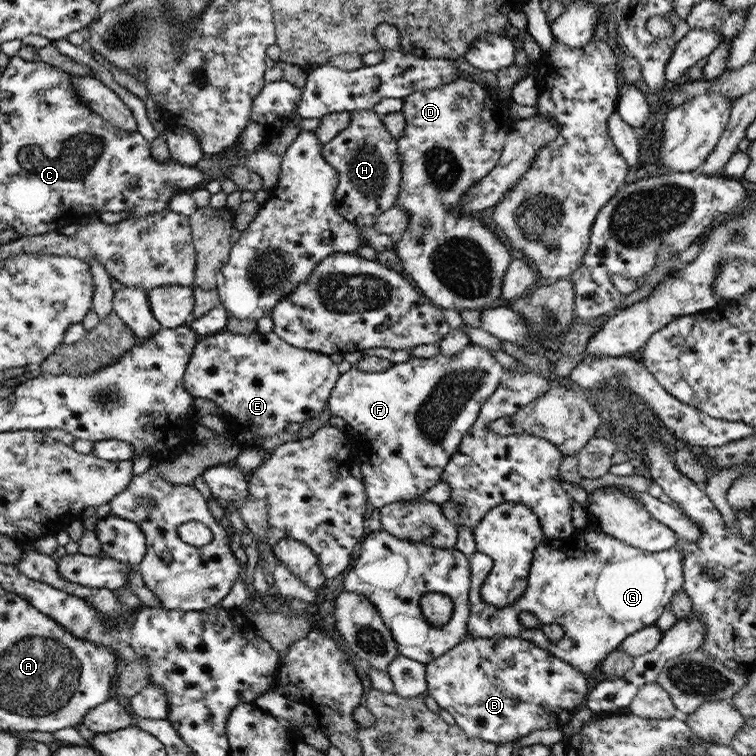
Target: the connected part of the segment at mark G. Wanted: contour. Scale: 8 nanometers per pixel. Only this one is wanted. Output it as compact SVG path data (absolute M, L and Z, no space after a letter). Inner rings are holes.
M583 529L583 537L575 532L567 539L547 539L542 546L536 546L529 565L528 580L523 594L517 602L504 608L491 606L482 599L481 586L488 576L493 560L488 555L476 551L470 557L471 587L469 591L470 618L468 618L469 635L473 638L494 638L495 636L512 636L525 638L547 650L549 654L568 662L575 670L587 677L602 665L607 655L618 647L630 634L655 624L669 603L683 590L684 553L676 546L668 550L649 553L634 548L604 534ZM532 613L542 625L557 624L564 629L560 640L549 640L540 628L525 628L519 622L519 614Z

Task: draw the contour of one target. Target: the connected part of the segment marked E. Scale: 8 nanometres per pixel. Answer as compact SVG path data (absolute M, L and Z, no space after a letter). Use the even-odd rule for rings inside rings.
M224 330L200 337L188 361L183 382L192 395L214 402L220 409L220 417L236 418L246 430L263 439L284 430L291 422L302 424L324 410L340 375L329 355L290 346L274 330L249 335Z

